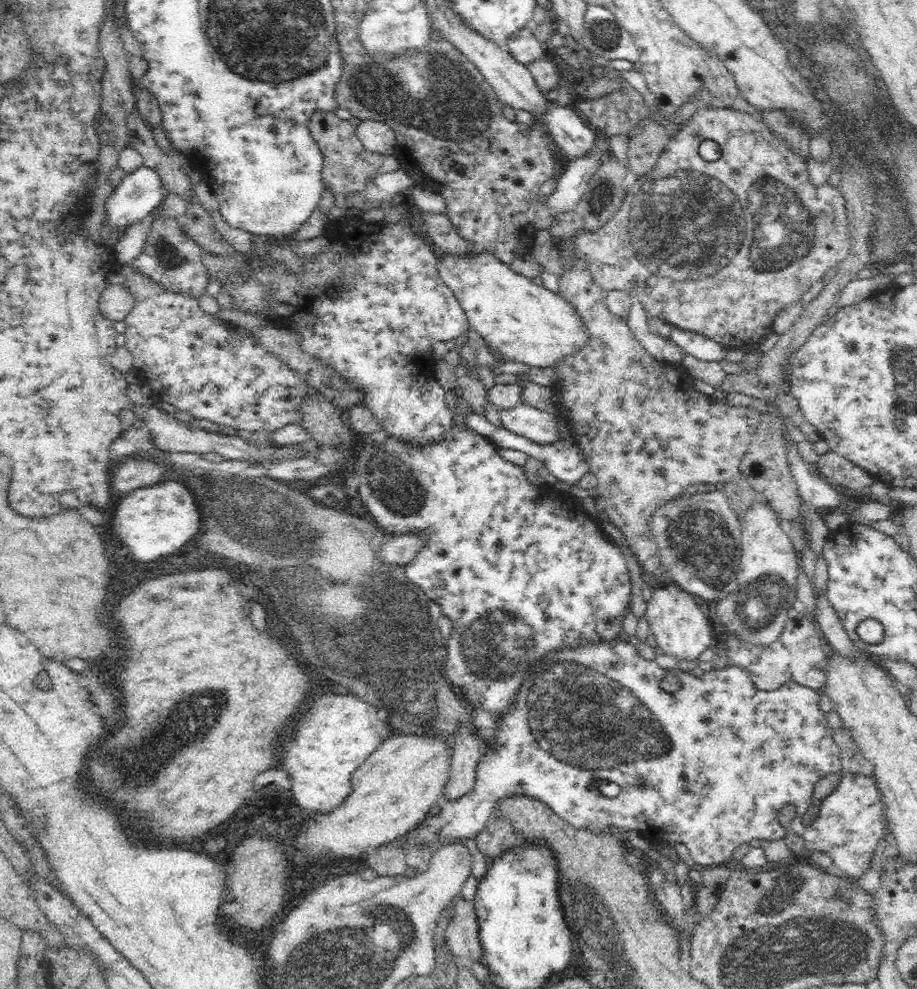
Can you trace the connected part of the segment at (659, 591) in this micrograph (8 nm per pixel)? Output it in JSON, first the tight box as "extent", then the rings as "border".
{"extent":[645,582,713,662],"border":[[[672,582],[657,587],[646,604],[645,618],[650,626],[650,640],[657,652],[670,655],[679,661],[696,662],[705,650],[713,647],[713,630],[709,618],[702,613],[692,594],[680,588],[678,584]]]}

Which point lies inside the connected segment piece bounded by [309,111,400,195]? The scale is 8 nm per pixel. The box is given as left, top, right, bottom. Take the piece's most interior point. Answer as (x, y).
(348, 167)

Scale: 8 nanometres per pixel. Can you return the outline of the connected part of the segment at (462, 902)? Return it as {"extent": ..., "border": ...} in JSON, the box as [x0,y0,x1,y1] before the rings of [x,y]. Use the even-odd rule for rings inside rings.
{"extent":[445,894,484,964],"border":[[[459,894],[448,906],[454,909],[454,916],[445,930],[445,942],[453,956],[458,959],[472,958],[484,964],[475,901],[466,900]]]}

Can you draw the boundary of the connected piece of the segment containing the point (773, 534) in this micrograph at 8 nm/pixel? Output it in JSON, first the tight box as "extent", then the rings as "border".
{"extent":[716,501,799,646],"border":[[[754,501],[741,521],[741,555],[736,577],[738,588],[718,600],[716,616],[724,631],[732,637],[767,646],[782,635],[788,611],[796,603],[799,554],[790,537],[780,527],[780,517],[768,501]]]}

